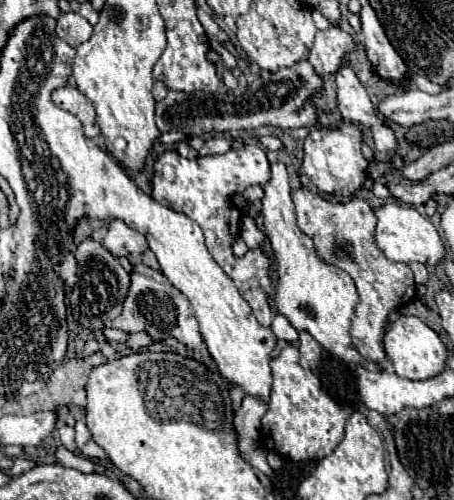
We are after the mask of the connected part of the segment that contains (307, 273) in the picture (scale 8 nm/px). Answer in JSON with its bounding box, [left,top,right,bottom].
[261,162,365,364]

